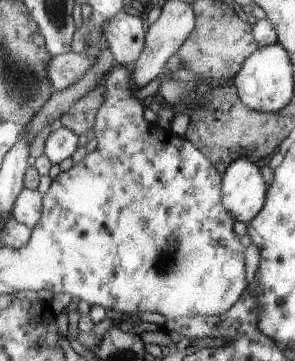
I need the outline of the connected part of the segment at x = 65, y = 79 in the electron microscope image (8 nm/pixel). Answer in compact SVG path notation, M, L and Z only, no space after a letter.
M73 52L53 56L47 68L47 75L51 79L53 90L61 91L72 86L94 66L96 60L97 56L91 57Z

